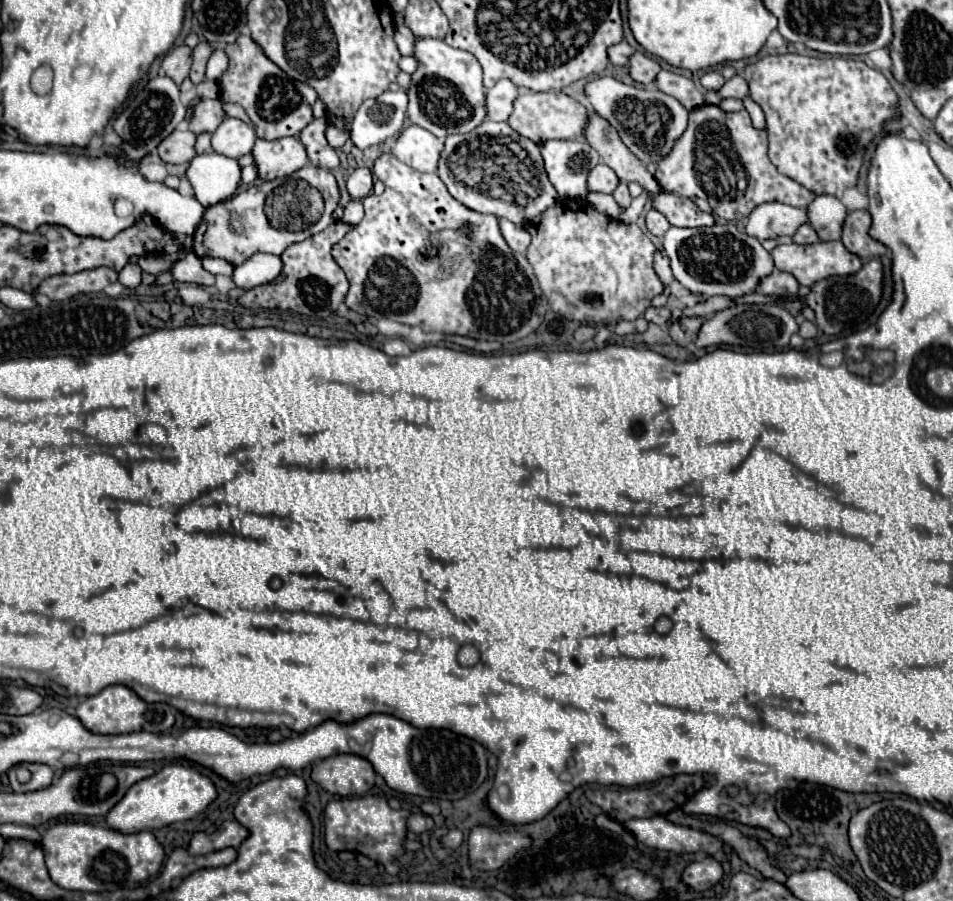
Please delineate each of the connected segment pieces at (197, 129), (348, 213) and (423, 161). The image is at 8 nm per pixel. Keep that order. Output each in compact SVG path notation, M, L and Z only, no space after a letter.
M202 99L194 105L192 111L192 119L188 121L190 131L200 135L202 131L216 131L216 125L220 125L220 121L224 119L224 111L222 111L222 101L220 99Z
M351 200L346 207L344 207L344 214L342 221L348 225L358 225L364 217L364 208L360 200Z
M408 125L400 133L392 153L400 161L414 167L416 171L432 173L436 171L442 149L444 149L444 143L438 137L434 137L430 131L416 125Z

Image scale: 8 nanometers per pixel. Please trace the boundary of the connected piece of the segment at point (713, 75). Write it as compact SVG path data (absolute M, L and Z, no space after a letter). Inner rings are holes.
M708 71L700 77L700 83L706 91L718 91L726 83L726 79L718 71Z

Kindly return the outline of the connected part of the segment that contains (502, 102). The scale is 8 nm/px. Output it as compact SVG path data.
M500 79L492 89L486 93L486 107L488 119L492 121L506 121L512 113L512 103L520 95L520 89L510 79Z

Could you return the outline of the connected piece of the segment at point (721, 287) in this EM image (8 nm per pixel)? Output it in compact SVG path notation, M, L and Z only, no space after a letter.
M732 223L722 227L670 227L664 235L664 253L672 261L672 271L678 283L682 283L692 293L700 293L706 297L726 295L738 297L752 293L758 281L772 273L774 263L772 255L760 245L758 239L746 235Z

